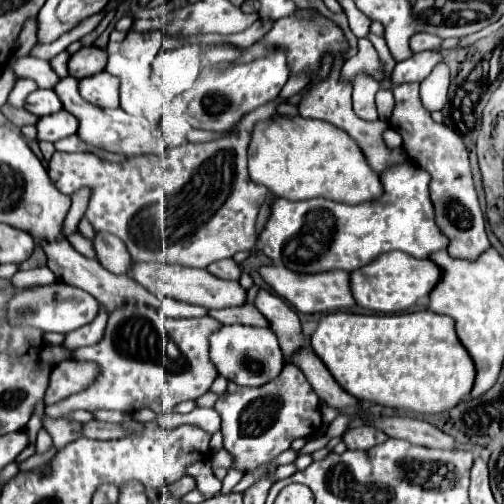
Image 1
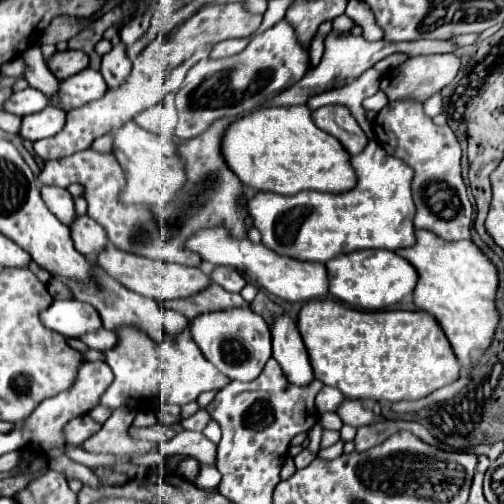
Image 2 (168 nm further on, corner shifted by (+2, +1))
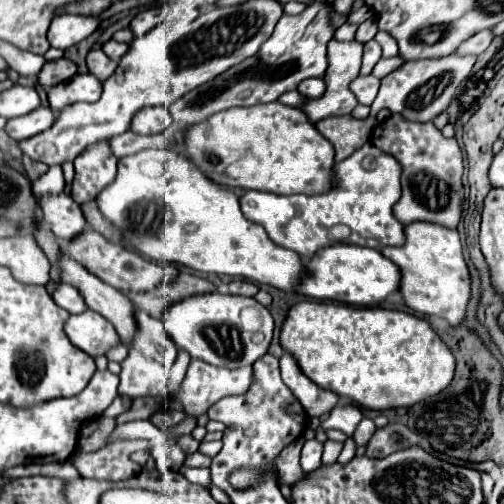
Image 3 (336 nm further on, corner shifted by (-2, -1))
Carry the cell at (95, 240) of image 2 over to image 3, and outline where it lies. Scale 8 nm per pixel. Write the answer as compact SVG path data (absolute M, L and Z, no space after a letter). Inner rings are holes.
M67 194L43 198L39 206L43 208L47 226L59 240L69 242L71 238L77 238L87 230L87 220L83 218L79 204Z

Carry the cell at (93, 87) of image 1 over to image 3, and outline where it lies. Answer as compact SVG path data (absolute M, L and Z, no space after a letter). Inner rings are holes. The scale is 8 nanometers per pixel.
M75 74L71 80L61 82L49 90L49 106L59 112L75 102L95 102L101 96L103 82L93 74Z

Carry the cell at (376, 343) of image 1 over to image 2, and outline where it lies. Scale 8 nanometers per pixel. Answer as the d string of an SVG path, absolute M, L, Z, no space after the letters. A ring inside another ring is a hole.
M315 298L303 304L297 316L297 328L309 352L309 362L317 380L327 386L335 386L343 392L345 398L353 400L387 400L387 402L401 402L401 400L419 400L435 392L437 388L451 384L459 378L459 362L445 338L443 330L435 322L435 318L427 312L403 312L403 310L355 310L345 308L342 302L335 298Z

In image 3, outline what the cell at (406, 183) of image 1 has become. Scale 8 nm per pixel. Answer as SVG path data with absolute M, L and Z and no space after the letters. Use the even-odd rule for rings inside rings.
M367 142L349 158L345 158L343 162L337 162L333 170L335 170L335 178L341 180L341 186L333 188L327 194L275 196L269 192L247 192L241 198L241 210L251 222L263 226L267 236L277 246L293 250L305 260L311 258L313 254L317 254L319 250L331 246L334 242L367 246L367 248L375 248L375 250L381 250L383 246L403 246L405 226L393 214L393 206L401 198L401 172L403 172L403 168L399 166L399 162L395 162L395 158L391 158L391 154L383 154L379 148L375 148Z

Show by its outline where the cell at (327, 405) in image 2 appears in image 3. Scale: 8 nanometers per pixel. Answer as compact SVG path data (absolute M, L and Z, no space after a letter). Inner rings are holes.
M337 404L333 408L333 412L329 414L329 418L325 422L321 422L321 428L323 430L337 428L337 430L345 432L347 436L351 436L361 418L363 418L363 414L355 404Z

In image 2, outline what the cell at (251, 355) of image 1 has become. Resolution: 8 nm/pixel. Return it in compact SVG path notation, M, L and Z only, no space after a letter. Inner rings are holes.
M227 308L207 314L199 314L189 320L191 338L203 352L203 356L231 380L255 380L263 370L263 364L271 358L271 332L263 316L251 308Z

